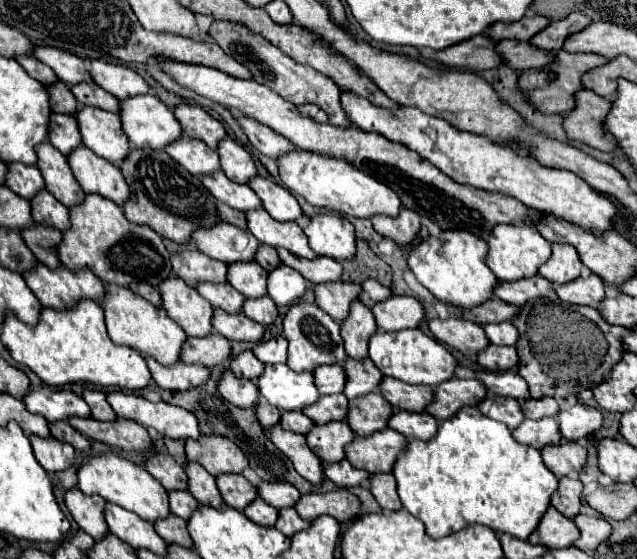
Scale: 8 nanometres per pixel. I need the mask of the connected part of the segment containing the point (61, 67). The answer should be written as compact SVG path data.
M34 45L32 55L38 61L42 61L44 65L48 65L56 73L56 77L62 79L68 85L76 85L76 83L82 83L82 81L92 81L92 77L86 71L84 61L80 57L68 53L68 51L62 51L62 49L56 49L56 47Z

